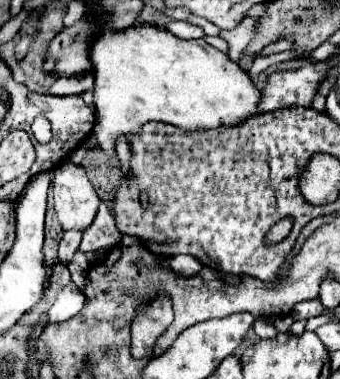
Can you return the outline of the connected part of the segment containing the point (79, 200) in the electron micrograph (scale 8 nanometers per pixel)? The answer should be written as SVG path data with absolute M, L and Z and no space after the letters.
M63 163L55 169L53 179L55 211L63 231L69 229L87 229L97 213L97 193L87 179L87 173L81 165Z

